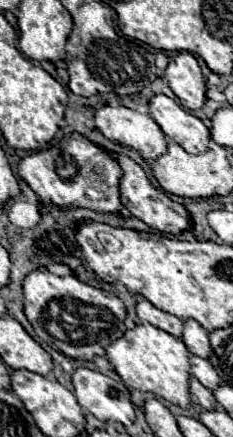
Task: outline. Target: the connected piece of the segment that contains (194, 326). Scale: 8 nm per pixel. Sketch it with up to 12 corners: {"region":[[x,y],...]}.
{"region":[[196,320],[184,322],[186,348],[210,358],[212,346],[208,330]]}

